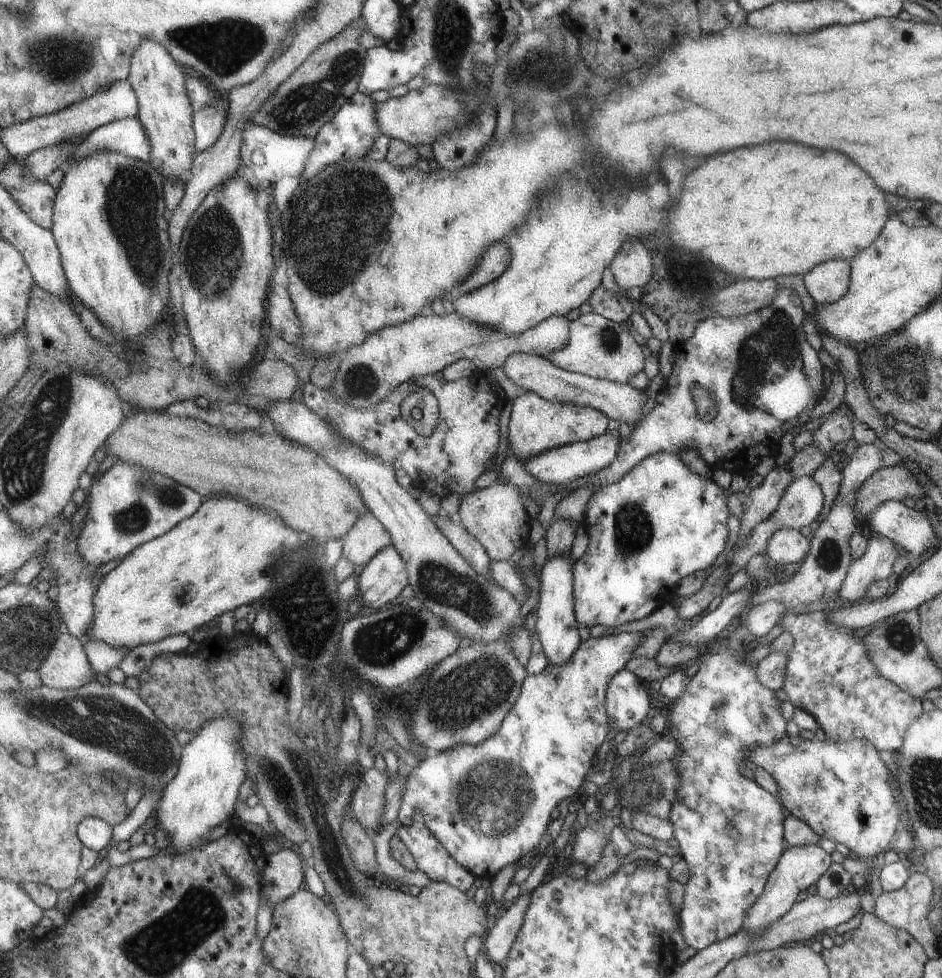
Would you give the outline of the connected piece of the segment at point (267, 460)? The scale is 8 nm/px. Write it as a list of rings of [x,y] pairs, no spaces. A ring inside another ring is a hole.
[[[135,408],[121,428],[105,443],[104,449],[106,454],[116,457],[117,463],[122,462],[169,477],[177,484],[194,488],[201,495],[230,494],[256,505],[278,508],[278,512],[282,512],[280,516],[286,516],[286,520],[290,522],[289,528],[310,533],[321,543],[343,539],[359,519],[369,512],[361,494],[341,473],[309,449],[282,439],[275,430],[266,434],[259,434],[256,430],[232,434],[197,419],[176,417],[154,409]]]

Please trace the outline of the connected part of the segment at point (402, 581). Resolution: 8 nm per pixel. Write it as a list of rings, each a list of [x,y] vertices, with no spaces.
[[[392,544],[379,551],[358,576],[358,601],[364,611],[378,611],[409,584],[405,560]]]

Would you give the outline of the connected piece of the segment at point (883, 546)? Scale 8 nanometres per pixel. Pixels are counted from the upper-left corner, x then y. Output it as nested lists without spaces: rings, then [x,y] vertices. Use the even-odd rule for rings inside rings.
[[[868,533],[866,551],[849,567],[837,602],[859,601],[867,594],[870,584],[888,579],[897,557],[896,542],[877,533]]]

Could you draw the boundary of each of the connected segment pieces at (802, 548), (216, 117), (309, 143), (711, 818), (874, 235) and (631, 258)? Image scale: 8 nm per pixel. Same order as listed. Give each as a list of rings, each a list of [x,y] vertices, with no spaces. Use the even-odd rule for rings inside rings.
[[[779,529],[768,542],[765,556],[771,565],[802,564],[809,555],[809,538],[793,529]]]
[[[222,98],[216,104],[210,104],[193,113],[193,128],[194,132],[197,132],[198,152],[210,148],[220,138],[222,131],[225,130],[228,109],[229,102]]]
[[[255,122],[246,125],[242,132],[242,140],[244,144],[240,150],[241,162],[254,172],[254,176],[260,180],[260,186],[268,188],[280,182],[285,176],[299,177],[316,146],[314,137],[284,136],[268,127],[258,126]]]
[[[723,644],[717,652],[708,652],[706,648],[702,649],[701,655],[697,658],[697,660],[700,661],[700,669],[690,680],[684,695],[680,696],[679,700],[674,701],[670,707],[664,711],[666,720],[669,724],[666,735],[673,738],[675,742],[679,744],[678,753],[672,760],[675,762],[677,770],[681,775],[681,786],[677,791],[677,796],[672,811],[670,812],[669,820],[674,828],[673,838],[678,840],[680,846],[679,850],[681,851],[681,858],[688,863],[690,872],[690,878],[685,884],[685,900],[682,903],[682,908],[678,915],[678,927],[681,930],[686,944],[698,951],[708,947],[709,944],[729,938],[729,936],[741,931],[742,924],[745,923],[746,912],[757,903],[762,892],[765,891],[765,885],[768,883],[769,877],[780,863],[780,859],[783,856],[782,852],[784,852],[784,818],[786,818],[786,816],[784,816],[784,808],[782,808],[782,804],[778,804],[776,795],[761,788],[756,781],[742,778],[742,776],[738,774],[738,768],[736,768],[736,760],[744,761],[745,755],[752,747],[757,745],[772,745],[786,735],[787,721],[779,712],[779,707],[782,702],[774,696],[773,688],[764,686],[757,680],[757,664],[750,666],[743,659],[743,652],[730,652],[727,649],[727,646],[728,644]],[[746,810],[750,810],[750,814],[754,814],[754,816],[752,816],[752,820],[754,820],[754,834],[752,834],[752,840],[754,840],[754,842],[752,842],[752,844],[744,844],[744,842],[740,842],[740,840],[734,840],[734,838],[730,838],[730,834],[728,834],[728,830],[732,828],[732,820],[734,820],[740,812],[746,812]]]
[[[770,142],[770,144],[762,144],[762,146],[736,148],[734,152],[710,156],[700,168],[692,170],[690,176],[686,176],[686,184],[682,186],[682,192],[680,192],[680,196],[676,200],[675,208],[672,206],[676,199],[675,196],[670,196],[668,188],[661,182],[649,188],[647,195],[650,198],[651,207],[666,211],[670,210],[664,231],[667,232],[668,238],[672,240],[672,244],[676,248],[684,250],[684,253],[687,253],[688,256],[698,254],[698,256],[706,258],[708,262],[712,262],[714,266],[718,266],[720,270],[724,270],[724,272],[728,272],[728,274],[732,274],[738,279],[775,279],[780,275],[803,275],[812,271],[821,262],[826,262],[827,260],[851,261],[864,248],[868,248],[878,238],[878,235],[882,232],[882,228],[884,228],[884,222],[888,218],[888,204],[886,204],[884,192],[850,158],[846,158],[840,152],[832,152],[832,150],[824,150],[822,152],[822,150],[806,148],[806,146],[794,144],[794,142]]]
[[[638,238],[626,240],[622,250],[610,262],[610,268],[620,288],[626,291],[634,286],[640,288],[652,278],[652,256]]]

